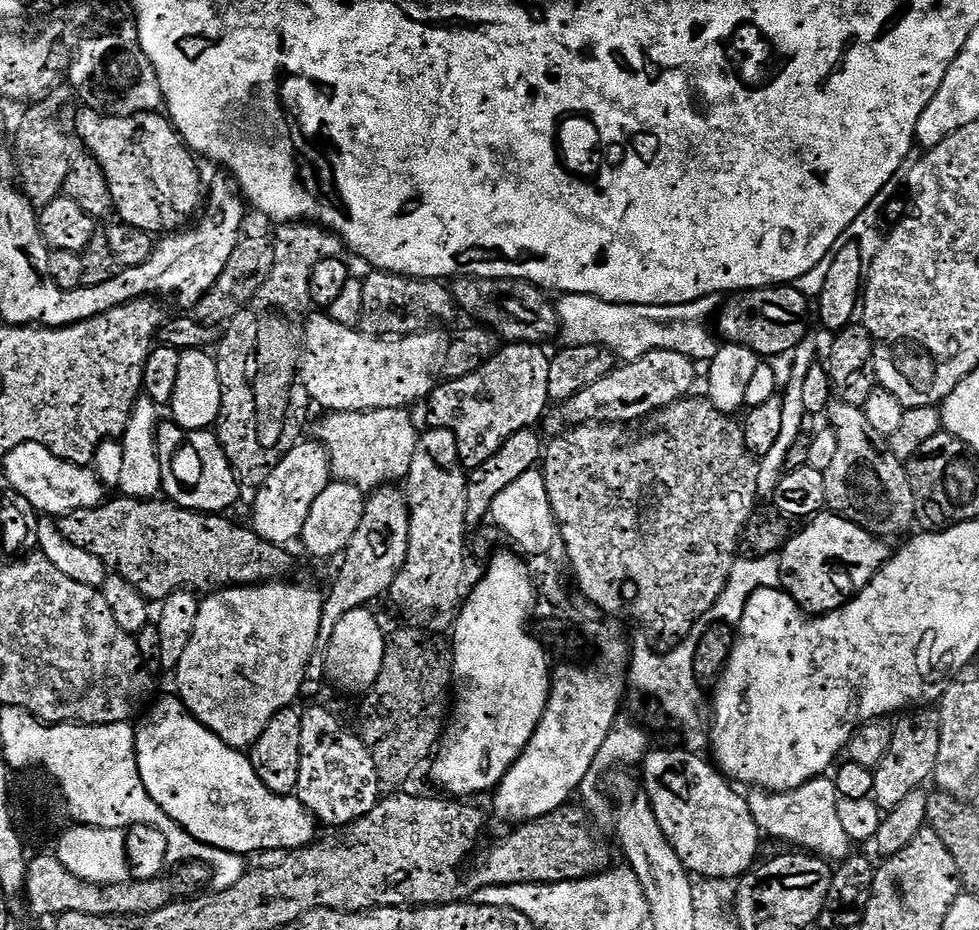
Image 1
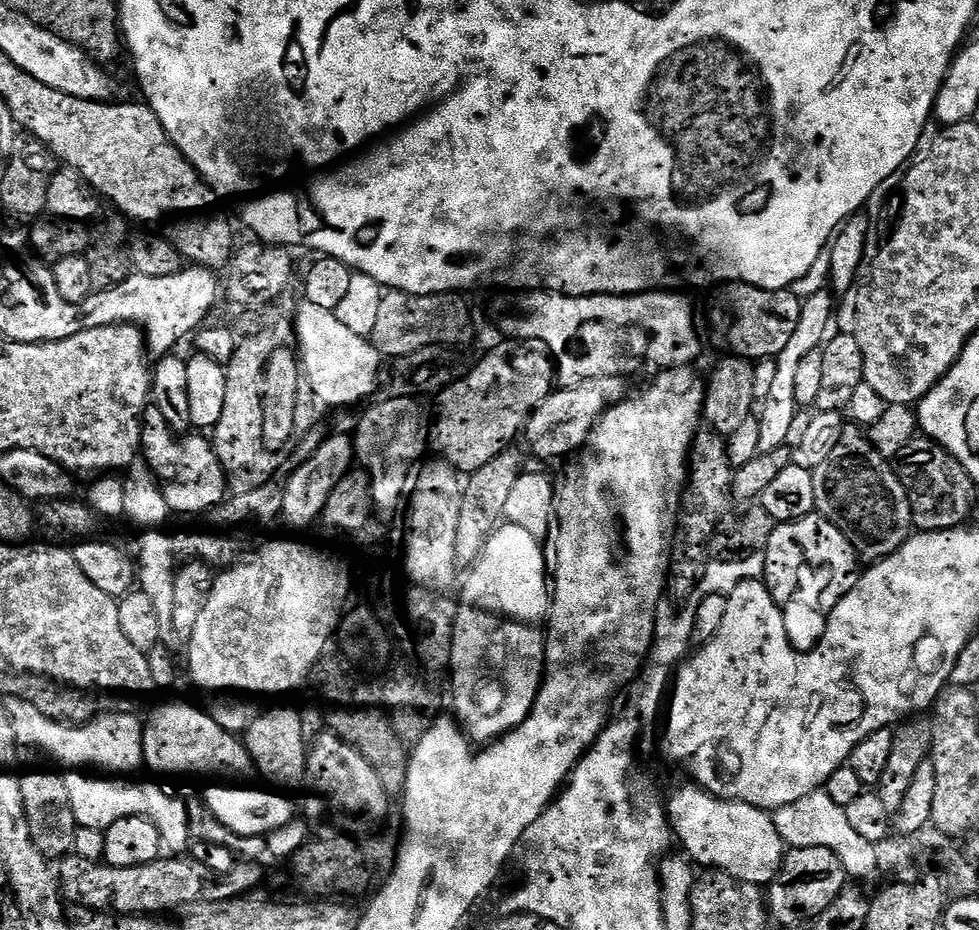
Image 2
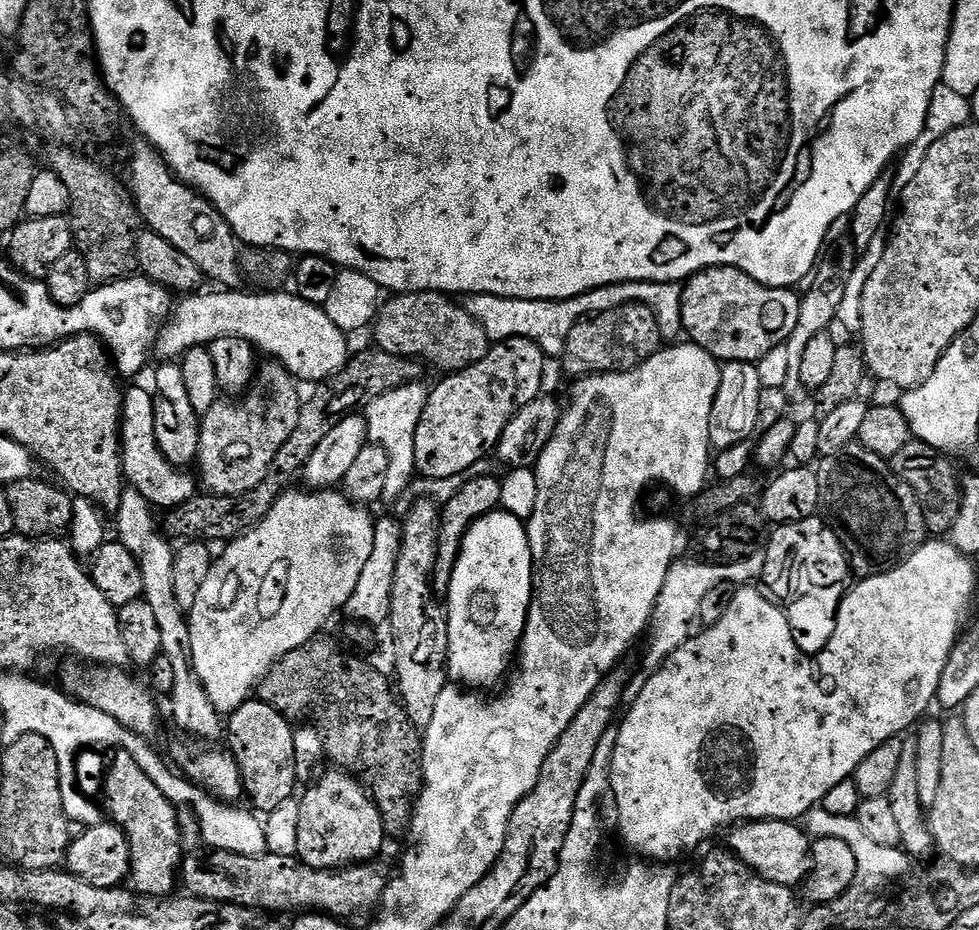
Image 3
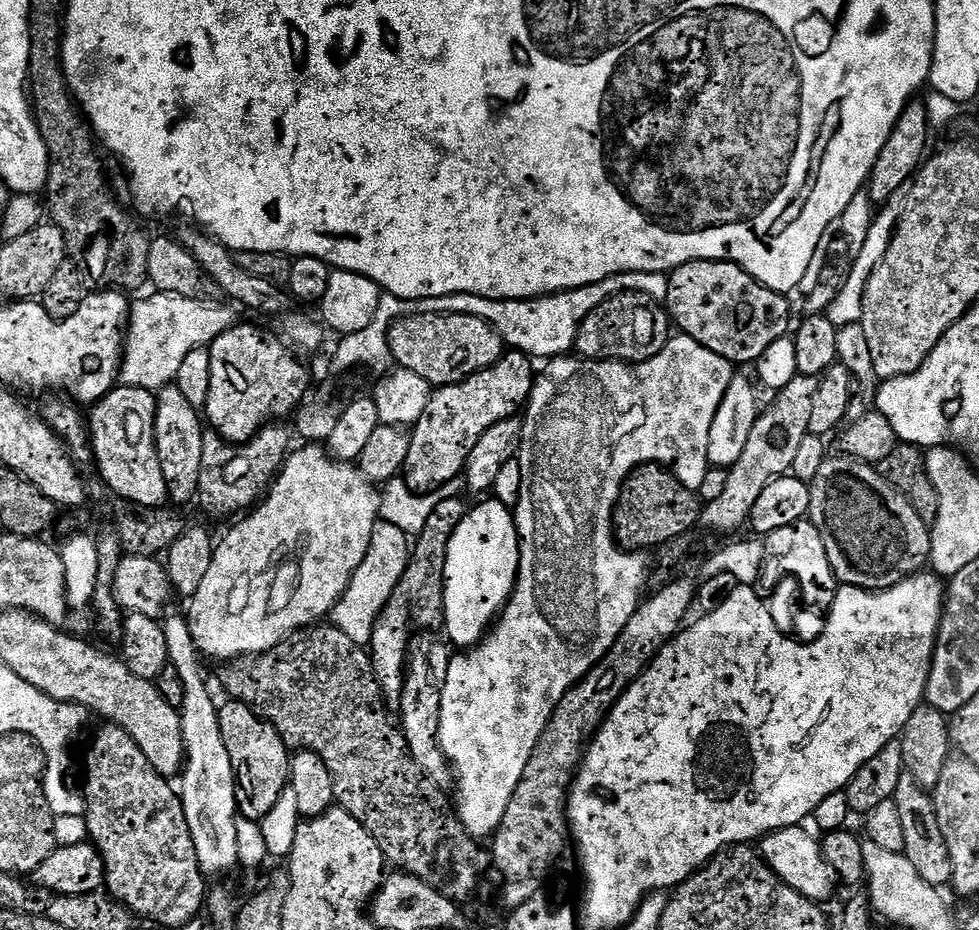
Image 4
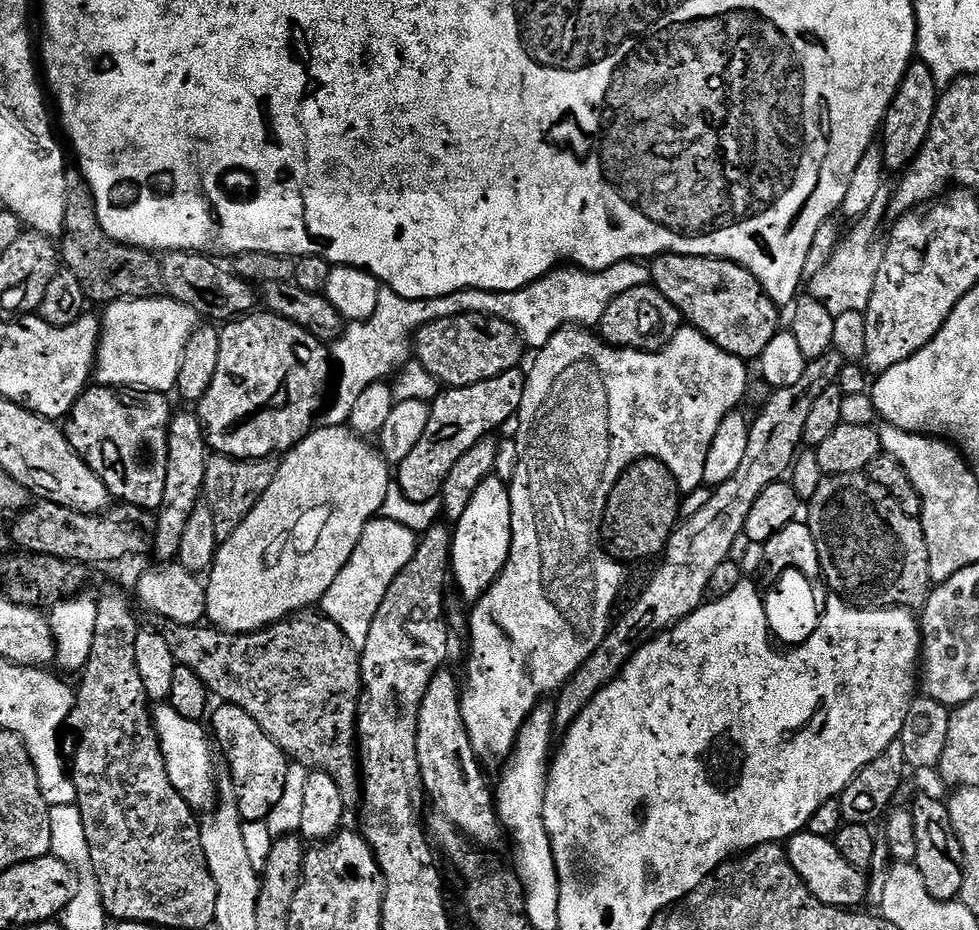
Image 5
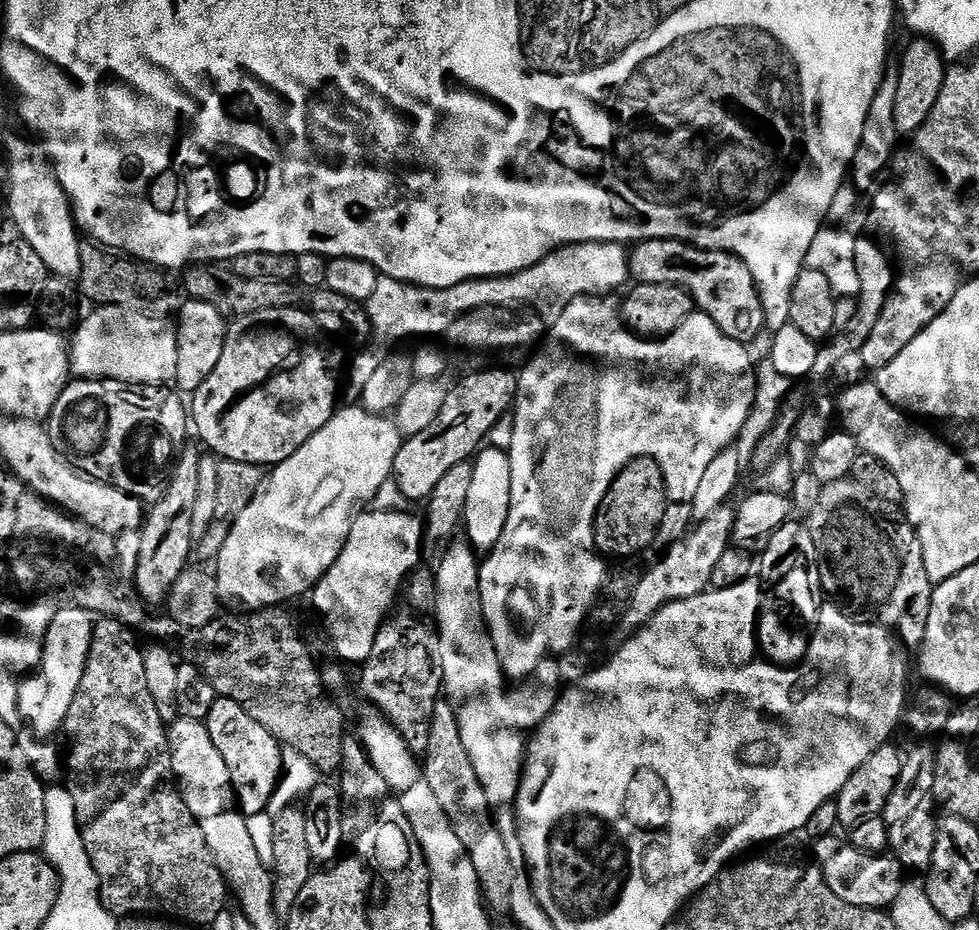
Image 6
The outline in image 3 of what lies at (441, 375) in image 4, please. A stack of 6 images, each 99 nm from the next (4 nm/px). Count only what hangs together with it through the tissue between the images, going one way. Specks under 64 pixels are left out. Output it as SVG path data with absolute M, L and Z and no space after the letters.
M405 292L391 297L392 301L385 303L381 307L375 321L376 328L375 347L382 349L386 354L395 356L411 356L421 362L433 364L436 368L441 368L441 373L451 374L461 372L474 362L482 362L486 358L490 341L486 330L471 316L459 303L455 304L451 295L443 292Z

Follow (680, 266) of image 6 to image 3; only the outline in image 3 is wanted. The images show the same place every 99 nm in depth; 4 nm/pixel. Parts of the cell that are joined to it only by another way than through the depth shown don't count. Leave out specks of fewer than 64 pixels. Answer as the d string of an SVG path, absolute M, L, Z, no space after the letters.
M707 268L689 276L682 288L682 322L683 331L688 332L687 339L697 344L702 350L721 362L737 360L743 364L758 362L770 350L785 347L798 326L800 296L792 288L767 288L762 282L750 278L737 268Z

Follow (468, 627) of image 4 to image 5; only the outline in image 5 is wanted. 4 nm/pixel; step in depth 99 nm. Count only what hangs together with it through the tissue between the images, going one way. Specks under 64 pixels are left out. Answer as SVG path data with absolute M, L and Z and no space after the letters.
M489 478L478 486L466 514L455 521L452 533L452 562L450 576L460 587L469 602L479 600L480 595L495 582L506 564L512 541L512 507L505 481Z

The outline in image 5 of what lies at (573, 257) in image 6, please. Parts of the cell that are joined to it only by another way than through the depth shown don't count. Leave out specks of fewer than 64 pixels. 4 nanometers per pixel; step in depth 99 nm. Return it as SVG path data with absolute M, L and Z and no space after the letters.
M623 260L601 272L586 272L575 266L554 268L530 286L513 292L487 292L467 288L433 300L411 300L394 294L394 290L386 286L381 287L374 314L370 314L370 318L365 320L349 323L340 339L331 345L330 356L335 363L336 360L340 363L340 377L337 380L335 377L334 380L336 397L329 404L327 401L323 409L323 427L345 427L350 418L350 410L354 410L362 390L366 390L366 386L371 384L395 377L400 369L407 366L414 356L417 330L430 322L465 314L505 320L520 331L520 336L529 349L539 350L562 328L599 325L602 314L606 314L606 306L610 306L610 302L614 302L618 294L626 294L626 290L634 290L649 283L649 280L649 269L643 263Z

